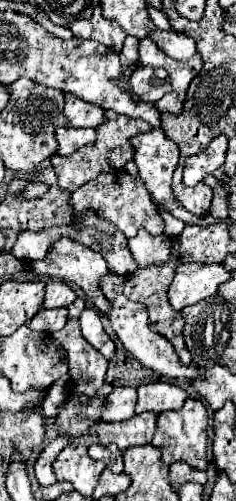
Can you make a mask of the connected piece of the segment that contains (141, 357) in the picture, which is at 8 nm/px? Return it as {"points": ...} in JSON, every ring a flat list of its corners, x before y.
{"points":[[108,272,108,274,100,280,100,288,102,288,104,296,108,298,108,302,110,302,110,306,112,306,106,316,108,316,110,324,112,324,112,328,114,328,118,340,122,342,122,346,124,346,138,362,142,362,146,368,150,368,150,370,154,370,154,372,158,372,158,374,162,374,162,376,168,376,168,378,186,378,186,380,196,378,196,376,200,374,198,368,196,368,196,366,184,366,184,364,180,364,180,360,178,360,178,356,176,356,176,352,174,352,174,346,172,346,162,334,156,334,156,332,150,330,146,308,142,308,142,304,130,302,130,300,122,294,124,282,126,282,126,278,116,276,114,272]]}

